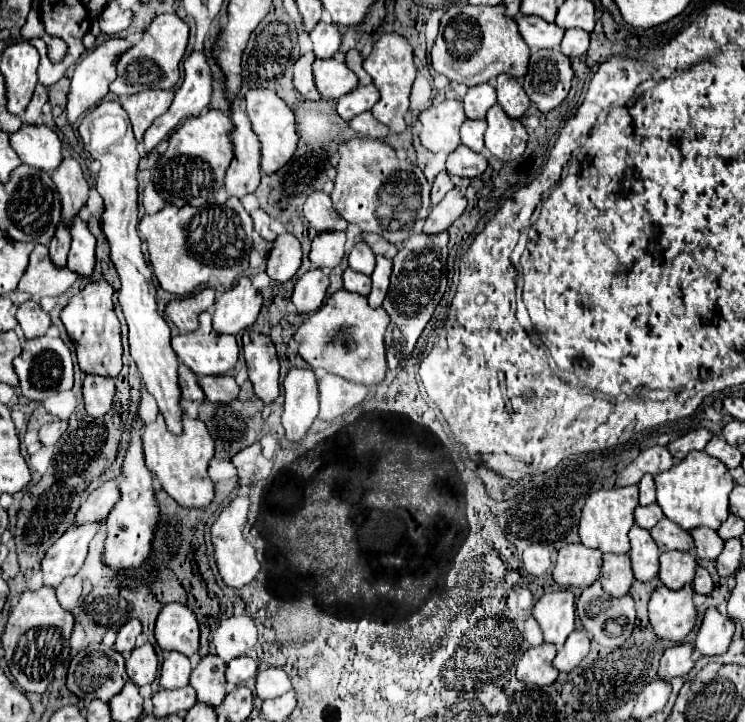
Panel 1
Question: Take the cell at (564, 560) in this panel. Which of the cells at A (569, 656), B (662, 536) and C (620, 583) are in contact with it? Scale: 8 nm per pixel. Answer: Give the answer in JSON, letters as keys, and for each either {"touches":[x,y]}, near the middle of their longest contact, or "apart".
{"A":"apart","B":"apart","C":{"touches":[601,566]}}

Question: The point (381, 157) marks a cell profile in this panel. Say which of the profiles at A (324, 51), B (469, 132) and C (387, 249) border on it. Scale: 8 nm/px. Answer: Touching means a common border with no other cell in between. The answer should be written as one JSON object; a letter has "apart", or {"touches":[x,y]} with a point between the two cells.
{"A":"apart","B":"apart","C":{"touches":[380,235]}}

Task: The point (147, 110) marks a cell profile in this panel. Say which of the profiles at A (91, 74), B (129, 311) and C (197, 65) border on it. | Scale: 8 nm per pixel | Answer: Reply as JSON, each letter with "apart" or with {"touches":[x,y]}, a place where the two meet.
{"A":"apart","B":{"touches":[130,123]},"C":{"touches":[157,117]}}

